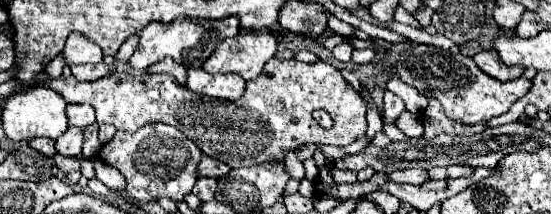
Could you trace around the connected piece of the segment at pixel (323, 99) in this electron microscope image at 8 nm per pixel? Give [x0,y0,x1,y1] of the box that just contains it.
[40,59,366,167]

